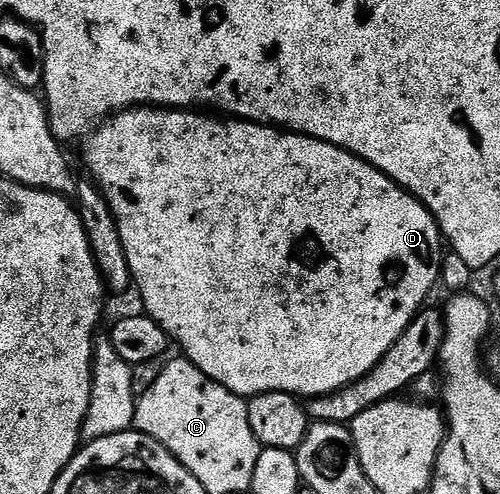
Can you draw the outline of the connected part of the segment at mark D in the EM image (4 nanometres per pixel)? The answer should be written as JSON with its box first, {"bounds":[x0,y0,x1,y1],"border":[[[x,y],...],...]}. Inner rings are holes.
{"bounds":[84,106,443,398],"border":[[[142,106],[139,108],[126,108],[125,111],[116,113],[104,122],[97,125],[95,131],[84,141],[85,164],[89,167],[92,183],[96,184],[99,191],[105,195],[107,206],[119,226],[119,238],[123,238],[123,250],[129,263],[129,269],[133,275],[135,292],[141,295],[145,303],[144,311],[169,335],[170,341],[182,348],[184,359],[189,360],[196,368],[203,370],[207,378],[219,382],[227,390],[242,398],[252,398],[264,392],[290,392],[298,398],[314,398],[331,395],[341,388],[348,386],[364,376],[380,362],[385,354],[399,341],[400,335],[407,330],[410,323],[415,320],[417,313],[426,307],[429,295],[433,287],[438,287],[441,279],[441,262],[443,257],[443,237],[441,228],[437,225],[437,219],[419,201],[408,192],[406,188],[400,188],[390,176],[385,176],[378,168],[371,166],[366,160],[361,160],[355,154],[347,150],[337,148],[322,140],[316,140],[310,136],[302,136],[296,132],[274,128],[267,124],[255,124],[252,120],[238,120],[225,118],[221,120],[213,114],[202,114],[197,110],[182,110],[179,108],[158,108],[156,106]]]}

